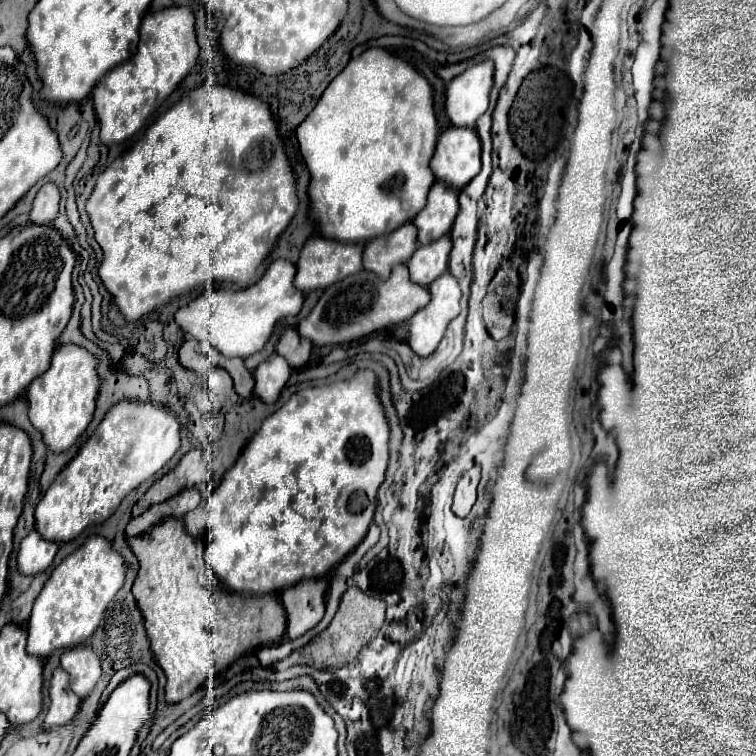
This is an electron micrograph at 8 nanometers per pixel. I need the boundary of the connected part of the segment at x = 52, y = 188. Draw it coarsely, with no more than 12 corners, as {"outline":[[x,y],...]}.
{"outline":[[44,184],[32,204],[30,220],[50,224],[58,214],[60,190]]}

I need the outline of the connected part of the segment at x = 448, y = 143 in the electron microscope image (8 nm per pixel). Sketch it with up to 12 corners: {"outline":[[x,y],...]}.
{"outline":[[474,128],[440,134],[436,178],[464,188],[480,172]]}

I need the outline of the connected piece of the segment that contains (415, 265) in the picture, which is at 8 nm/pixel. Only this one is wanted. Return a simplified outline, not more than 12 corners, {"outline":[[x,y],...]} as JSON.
{"outline":[[450,236],[418,246],[410,280],[428,286],[448,270]]}

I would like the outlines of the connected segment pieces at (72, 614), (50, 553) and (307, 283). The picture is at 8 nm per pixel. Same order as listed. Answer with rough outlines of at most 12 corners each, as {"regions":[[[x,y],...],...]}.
{"regions":[[[102,536],[66,556],[28,620],[28,654],[86,642],[124,584]],[[32,530],[20,544],[18,570],[28,576],[52,564],[56,542]],[[304,242],[294,286],[328,288],[360,272],[362,244]]]}

